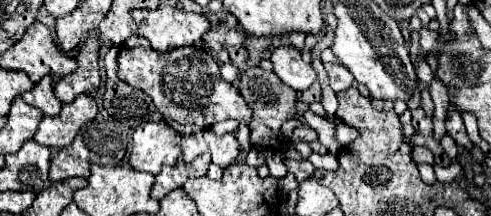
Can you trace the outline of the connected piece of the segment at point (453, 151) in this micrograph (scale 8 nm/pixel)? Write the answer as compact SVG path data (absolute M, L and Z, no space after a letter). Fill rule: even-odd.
M445 134L443 138L441 138L441 146L443 146L443 150L447 152L447 156L453 160L453 158L459 158L459 146L455 144L455 140L449 136L449 134Z

